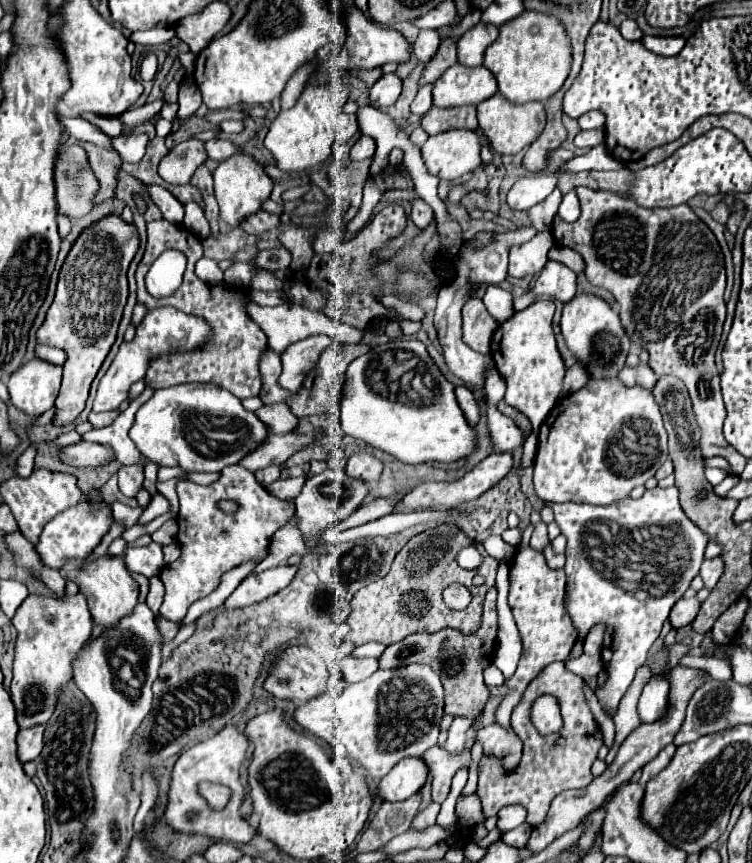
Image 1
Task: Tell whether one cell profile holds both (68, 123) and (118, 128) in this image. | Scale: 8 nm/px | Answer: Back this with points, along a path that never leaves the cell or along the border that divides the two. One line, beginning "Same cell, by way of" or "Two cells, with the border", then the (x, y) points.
Two cells, with the border (80, 116), (82, 119), (85, 119), (85, 121), (87, 121), (88, 123), (95, 125), (100, 131), (103, 132), (103, 134), (111, 138)

